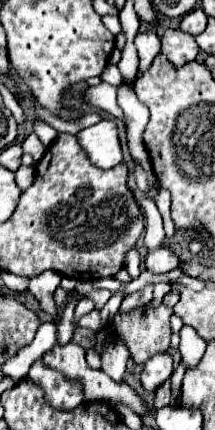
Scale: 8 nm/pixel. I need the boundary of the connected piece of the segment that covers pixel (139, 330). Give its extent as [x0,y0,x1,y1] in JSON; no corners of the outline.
[110,307,170,365]

